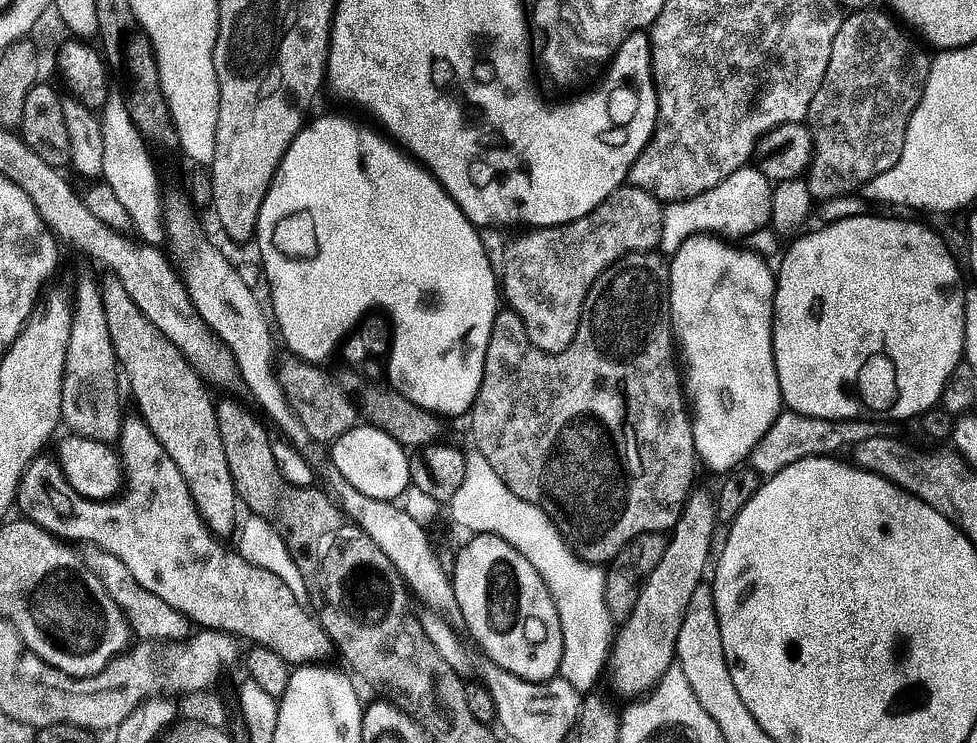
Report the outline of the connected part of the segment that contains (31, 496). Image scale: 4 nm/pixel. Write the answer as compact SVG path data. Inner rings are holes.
M140 418L137 424L132 424L129 419L125 419L123 422L128 425L128 432L125 432L122 428L120 429L118 451L124 466L125 477L132 478L135 472L140 476L152 476L156 472L156 500L158 503L164 504L164 508L158 509L157 512L140 512L140 492L136 488L131 488L131 486L125 487L122 495L114 500L88 500L85 496L80 496L78 490L74 490L74 486L70 486L70 482L64 477L64 472L55 459L44 460L45 458L37 458L28 465L28 469L24 471L24 476L20 480L18 508L24 511L21 513L42 530L46 530L50 535L55 536L57 540L71 542L76 546L93 546L114 554L114 558L118 558L118 562L122 562L122 566L126 566L126 570L130 570L130 574L134 574L136 581L142 586L146 586L146 590L150 590L150 594L158 594L158 598L162 598L162 602L166 602L166 606L178 610L187 620L192 621L193 625L199 626L201 629L227 632L229 635L243 638L245 641L247 641L246 639L253 640L251 642L253 645L274 650L290 666L311 665L313 662L327 661L327 656L333 655L334 647L332 640L324 632L319 619L305 605L299 604L295 600L290 586L286 586L286 582L282 582L282 578L278 578L278 574L270 574L270 570L254 566L249 560L245 560L239 551L232 549L231 552L224 545L227 543L221 542L212 535L211 530L206 526L206 522L200 517L198 506L190 494L190 486L186 486L186 478L182 478L182 470L178 470L178 466L174 466L174 458L170 458L170 454L166 454L166 450L162 446L162 442L158 442L158 438L154 438L148 423L143 418Z

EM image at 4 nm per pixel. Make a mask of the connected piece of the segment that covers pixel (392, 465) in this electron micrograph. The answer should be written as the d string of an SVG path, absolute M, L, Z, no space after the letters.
M360 424L352 428L344 435L340 441L341 444L336 444L331 447L333 468L337 475L342 476L347 480L358 492L364 494L368 498L378 501L393 502L398 499L407 489L412 486L412 464L411 457L407 449L400 445L392 436L376 429L374 426Z

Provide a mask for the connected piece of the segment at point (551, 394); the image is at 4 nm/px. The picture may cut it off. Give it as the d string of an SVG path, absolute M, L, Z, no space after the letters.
M653 250L650 252L631 252L628 256L623 256L619 262L610 265L606 271L601 274L594 282L594 286L590 290L590 294L586 298L586 306L584 307L584 313L580 319L580 325L578 326L578 334L574 334L574 342L570 342L570 346L566 346L566 350L562 350L556 356L551 356L545 352L539 352L534 345L530 342L526 330L524 329L524 323L516 316L516 313L508 310L503 314L496 317L494 322L494 330L490 334L490 346L486 350L486 370L484 371L484 377L482 378L482 390L478 394L476 404L472 407L470 413L470 421L472 420L472 436L476 439L476 448L484 455L483 463L489 464L492 467L492 472L499 483L505 484L509 490L512 491L518 498L522 498L528 504L533 504L535 508L540 508L548 515L549 520L559 525L561 533L573 545L575 545L575 555L585 560L588 564L604 566L609 562L615 560L618 553L623 550L631 540L638 538L642 534L647 532L663 532L665 534L671 533L675 528L677 522L680 520L680 515L684 513L684 503L688 501L690 493L693 491L694 485L692 485L692 475L695 474L696 468L698 469L698 457L696 454L696 443L694 442L694 434L692 433L692 417L690 415L689 405L686 403L686 389L682 383L682 372L678 367L678 348L674 343L674 333L672 331L672 322L669 313L666 311L666 300L662 295L662 285L666 280L666 260L659 251Z

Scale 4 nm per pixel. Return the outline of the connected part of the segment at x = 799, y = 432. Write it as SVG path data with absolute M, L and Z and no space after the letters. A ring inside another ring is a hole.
M791 410L783 411L775 420L774 426L763 436L762 442L749 456L749 465L761 475L767 478L776 476L788 465L802 461L806 457L831 456L843 452L844 448L855 448L862 442L872 438L893 437L895 425L886 420L865 418L863 420L830 420L810 418L808 415L800 415Z

